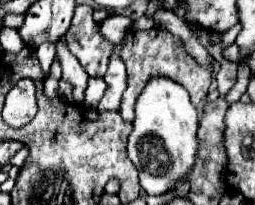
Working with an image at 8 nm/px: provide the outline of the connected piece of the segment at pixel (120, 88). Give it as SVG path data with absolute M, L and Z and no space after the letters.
M118 43L114 47L114 53L110 57L108 71L104 75L104 79L108 81L108 91L106 91L106 97L98 103L98 111L110 111L110 109L120 107L120 97L126 89L125 65L122 61L116 61L116 59L120 59L120 51L122 51L122 43Z

